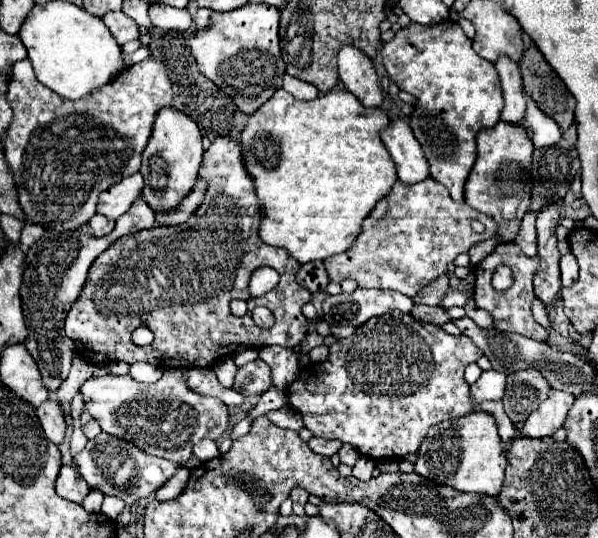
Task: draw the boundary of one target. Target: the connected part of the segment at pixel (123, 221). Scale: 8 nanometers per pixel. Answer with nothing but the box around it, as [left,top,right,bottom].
[20,199,158,391]

